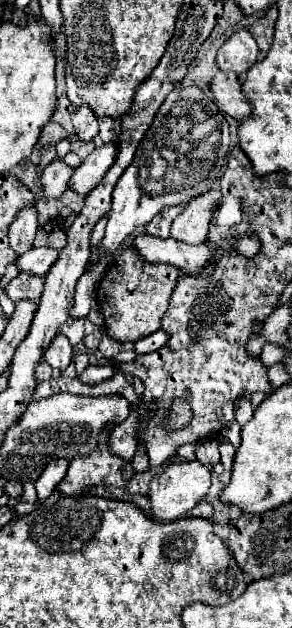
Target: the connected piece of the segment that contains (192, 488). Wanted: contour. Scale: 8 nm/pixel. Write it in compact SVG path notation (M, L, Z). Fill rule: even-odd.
M186 461L186 463L172 463L164 469L162 475L154 477L150 483L150 505L152 513L160 521L176 521L186 517L208 493L210 489L210 471L200 461Z

